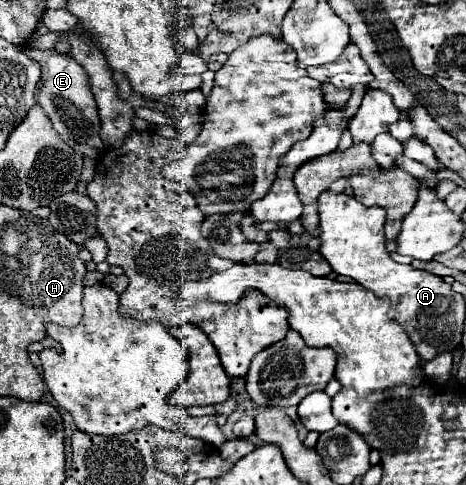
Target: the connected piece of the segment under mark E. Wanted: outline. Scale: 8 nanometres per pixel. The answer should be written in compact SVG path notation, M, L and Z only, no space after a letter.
M27 47L25 53L29 59L41 65L41 85L37 89L37 101L43 107L43 111L49 115L53 127L75 153L95 161L103 149L103 141L99 137L101 119L97 113L97 103L93 99L85 69L71 55L61 55L55 49L43 51L43 49Z

